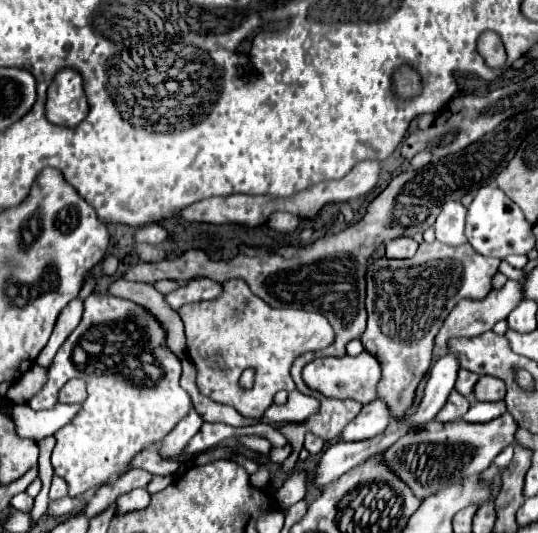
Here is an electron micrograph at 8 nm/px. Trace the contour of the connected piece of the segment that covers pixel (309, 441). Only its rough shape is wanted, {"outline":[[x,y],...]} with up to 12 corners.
{"outline":[[311,435],[305,437],[305,449],[311,455],[321,453],[325,441]]}

